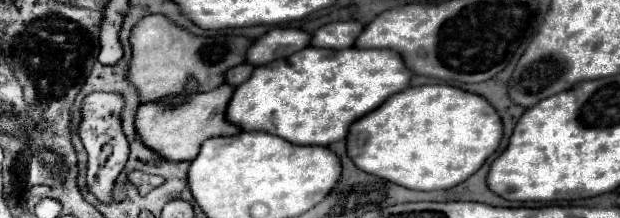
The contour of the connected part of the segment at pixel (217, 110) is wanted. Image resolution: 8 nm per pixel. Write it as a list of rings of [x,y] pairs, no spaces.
[[[221,85],[219,89],[199,93],[199,97],[191,97],[187,105],[179,105],[179,109],[171,109],[171,113],[163,113],[163,109],[155,109],[155,105],[139,105],[135,113],[135,133],[139,135],[145,147],[155,151],[161,159],[169,163],[193,161],[203,141],[211,137],[231,137],[239,133],[239,127],[231,125],[223,117],[227,109],[227,101],[231,99],[231,93],[233,93],[233,87]]]

